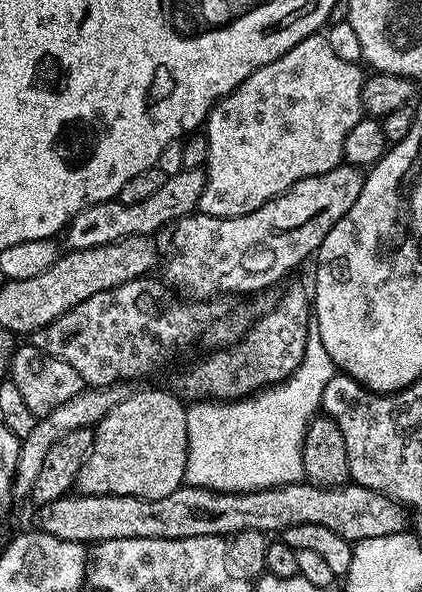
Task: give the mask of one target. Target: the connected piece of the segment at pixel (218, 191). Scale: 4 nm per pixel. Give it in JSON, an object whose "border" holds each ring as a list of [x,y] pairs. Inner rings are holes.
{"border":[[[315,33],[288,49],[288,53],[276,57],[276,61],[256,69],[236,90],[223,97],[210,110],[204,124],[208,157],[204,164],[206,184],[204,193],[200,193],[198,211],[221,219],[247,215],[283,195],[296,181],[339,167],[348,129],[364,118],[362,69],[352,61],[340,61],[332,53],[325,34]]]}

